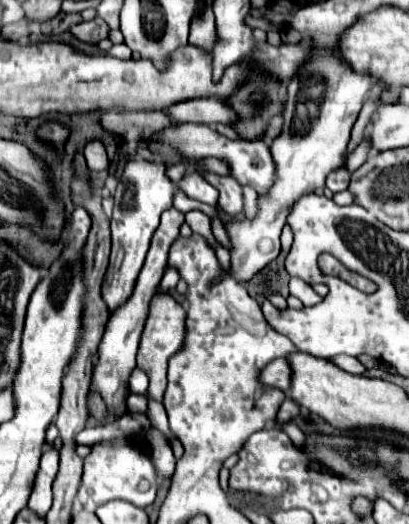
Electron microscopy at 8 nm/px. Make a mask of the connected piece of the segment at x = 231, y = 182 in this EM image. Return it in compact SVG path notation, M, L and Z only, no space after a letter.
M203 173L203 177L215 189L219 189L219 207L223 207L227 215L237 217L243 211L243 193L241 193L241 185L237 183L237 179L221 177L215 173Z

